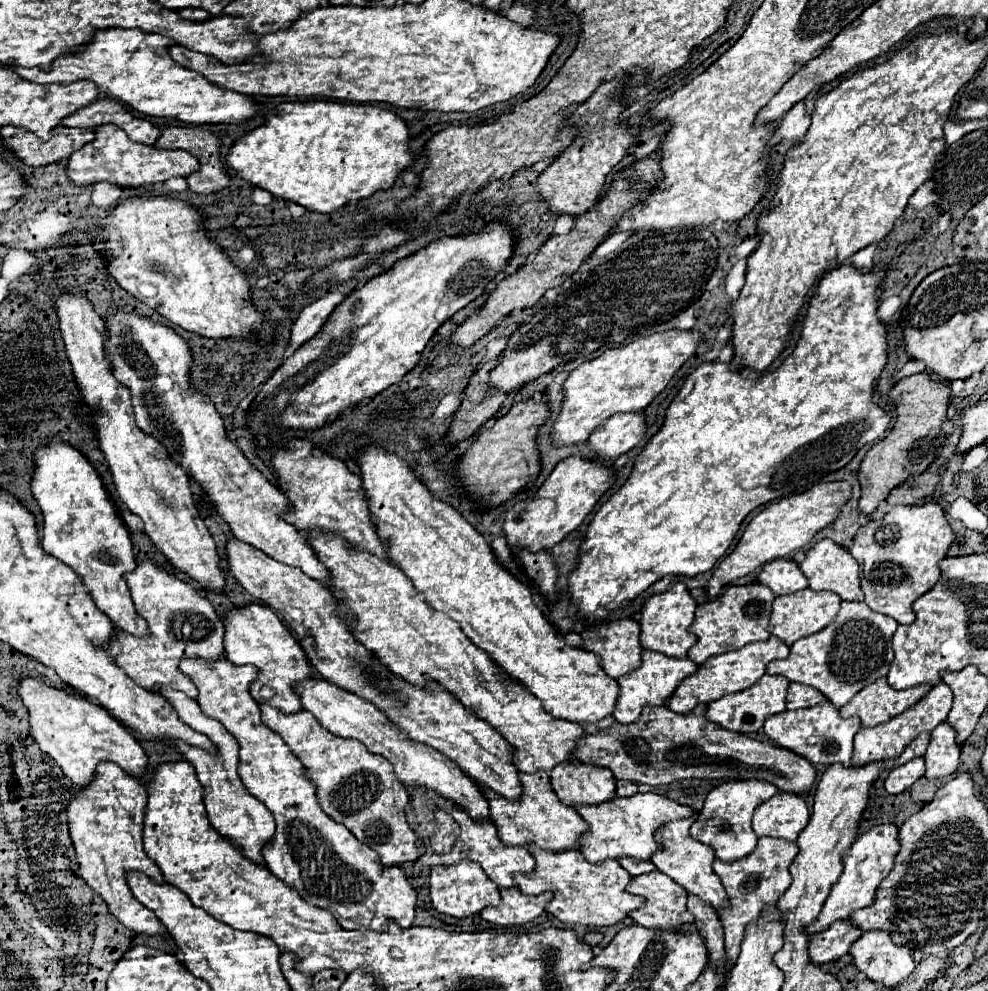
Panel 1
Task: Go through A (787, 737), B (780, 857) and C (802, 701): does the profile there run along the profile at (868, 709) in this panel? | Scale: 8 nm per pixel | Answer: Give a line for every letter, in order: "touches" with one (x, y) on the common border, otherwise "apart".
A: touches (850, 717)
B: apart
C: apart

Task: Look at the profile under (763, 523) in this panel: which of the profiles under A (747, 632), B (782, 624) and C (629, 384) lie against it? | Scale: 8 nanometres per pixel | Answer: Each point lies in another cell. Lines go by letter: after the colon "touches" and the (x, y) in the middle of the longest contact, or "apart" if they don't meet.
A: touches (720, 593)
B: apart
C: apart

